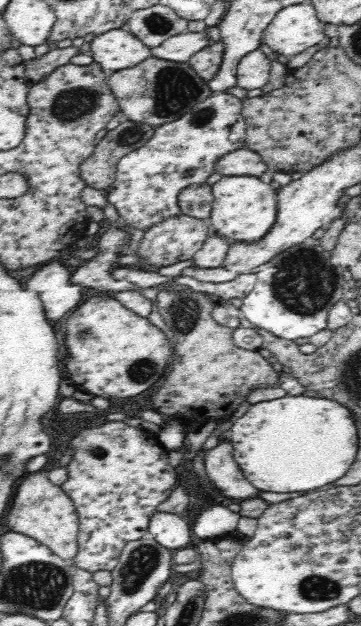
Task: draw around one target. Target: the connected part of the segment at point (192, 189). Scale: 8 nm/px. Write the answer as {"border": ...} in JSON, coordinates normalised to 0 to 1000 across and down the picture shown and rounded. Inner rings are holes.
{"border":[[[573,292],[521,296],[493,310],[490,324],[507,343],[576,351],[590,324],[584,297]]]}

